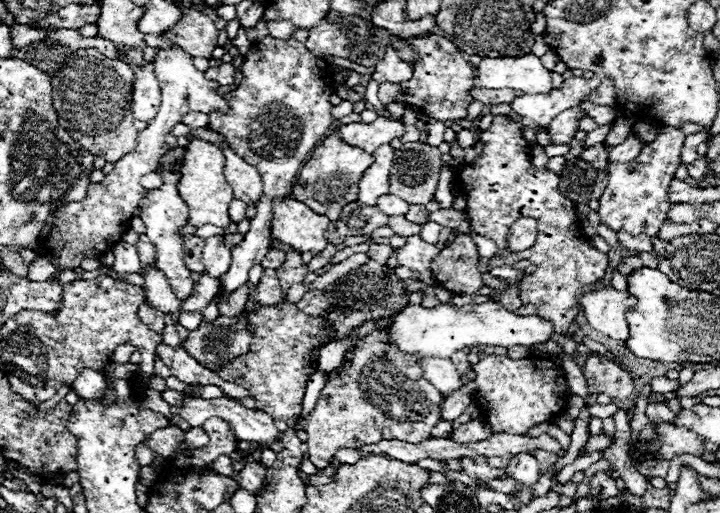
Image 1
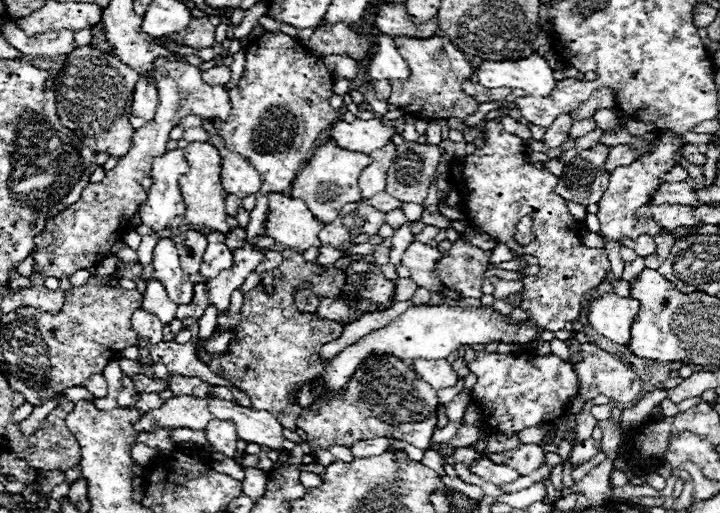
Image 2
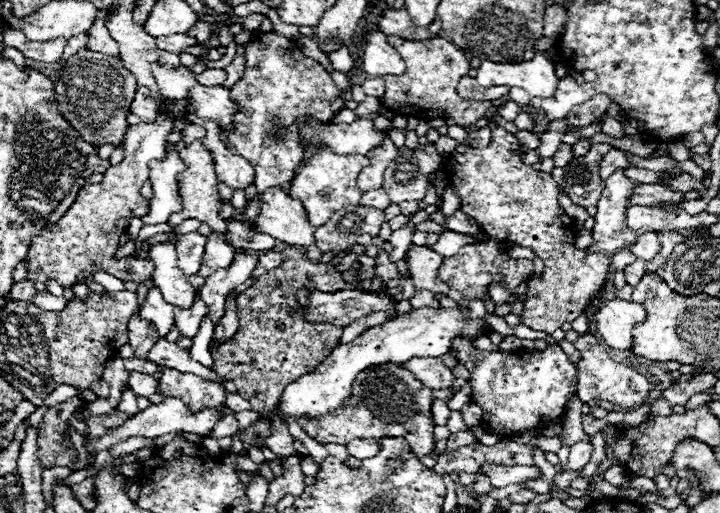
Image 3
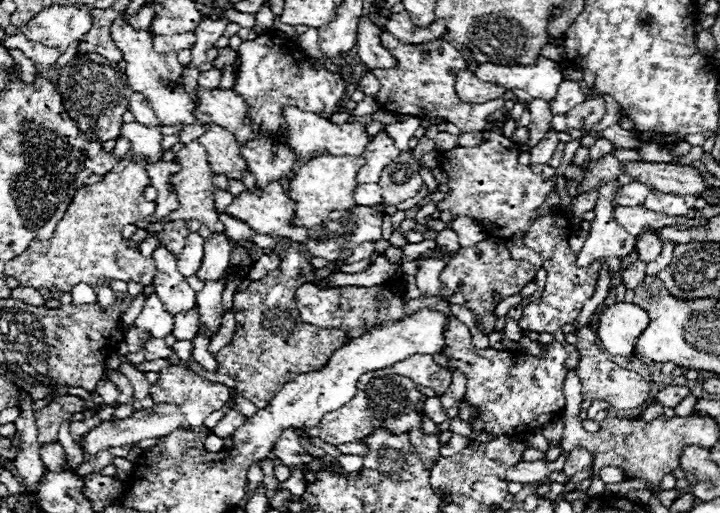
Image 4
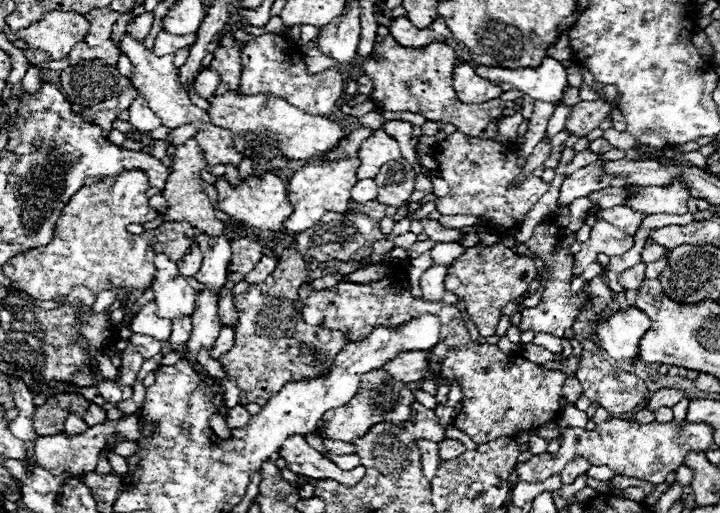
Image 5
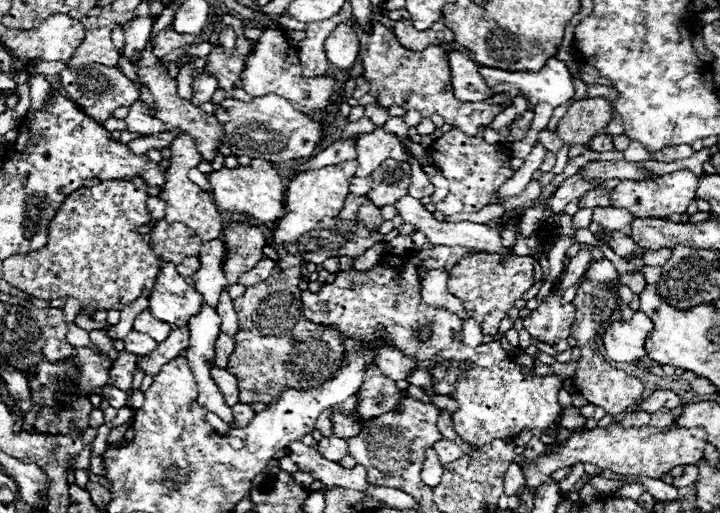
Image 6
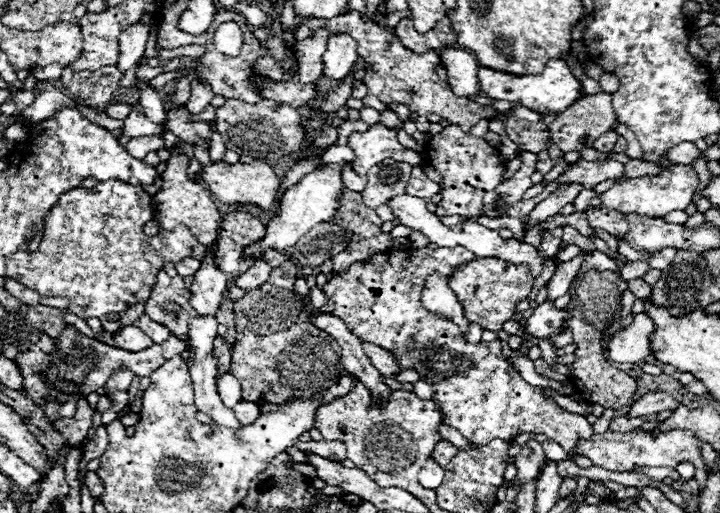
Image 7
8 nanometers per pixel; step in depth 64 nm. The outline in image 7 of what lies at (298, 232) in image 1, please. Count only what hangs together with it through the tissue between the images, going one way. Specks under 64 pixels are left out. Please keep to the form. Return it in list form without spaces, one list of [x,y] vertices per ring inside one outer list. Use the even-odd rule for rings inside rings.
[[[218,160],[202,168],[200,176],[202,176],[202,182],[208,186],[210,194],[222,200],[224,204],[244,202],[244,204],[256,204],[264,210],[274,210],[274,202],[278,202],[276,194],[280,194],[280,178],[262,160],[254,160],[252,164],[242,164],[242,162],[228,164],[224,160]]]

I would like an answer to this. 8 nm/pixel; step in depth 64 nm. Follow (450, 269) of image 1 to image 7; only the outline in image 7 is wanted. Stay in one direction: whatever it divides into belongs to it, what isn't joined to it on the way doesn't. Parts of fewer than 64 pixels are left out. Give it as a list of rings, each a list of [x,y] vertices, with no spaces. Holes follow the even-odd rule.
[[[478,258],[460,268],[452,276],[452,280],[448,280],[448,284],[458,296],[458,302],[464,306],[468,322],[480,324],[484,330],[498,332],[502,330],[504,322],[508,322],[516,314],[516,304],[528,298],[534,276],[526,266],[514,266],[498,258]]]

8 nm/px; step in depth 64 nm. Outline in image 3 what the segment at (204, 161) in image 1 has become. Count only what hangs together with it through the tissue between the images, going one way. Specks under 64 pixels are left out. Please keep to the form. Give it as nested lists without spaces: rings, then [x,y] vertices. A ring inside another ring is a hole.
[[[200,140],[188,144],[186,148],[180,150],[180,160],[186,164],[186,170],[178,174],[178,192],[182,198],[182,206],[184,210],[180,210],[180,214],[172,214],[168,224],[170,226],[178,226],[188,218],[196,218],[200,222],[206,222],[212,232],[226,232],[226,222],[220,218],[220,200],[218,200],[218,180],[216,180],[216,172],[214,172],[214,162],[210,152],[204,148],[204,144]]]

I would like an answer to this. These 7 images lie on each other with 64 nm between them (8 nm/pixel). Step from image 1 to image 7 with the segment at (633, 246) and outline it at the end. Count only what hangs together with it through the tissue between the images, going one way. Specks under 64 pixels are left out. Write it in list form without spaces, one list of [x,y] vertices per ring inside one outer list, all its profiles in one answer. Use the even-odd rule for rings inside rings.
[[[664,248],[664,250],[658,250],[656,254],[652,254],[648,264],[650,264],[650,268],[666,270],[670,266],[670,262],[674,260],[674,256],[676,256],[676,248]]]

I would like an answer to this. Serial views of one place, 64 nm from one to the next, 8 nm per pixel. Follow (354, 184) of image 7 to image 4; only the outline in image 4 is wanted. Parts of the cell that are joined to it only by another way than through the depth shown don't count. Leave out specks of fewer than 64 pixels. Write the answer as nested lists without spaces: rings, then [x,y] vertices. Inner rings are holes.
[[[378,184],[356,186],[354,198],[356,198],[356,204],[358,204],[358,206],[374,206],[374,204],[382,204],[382,188],[380,188]]]

